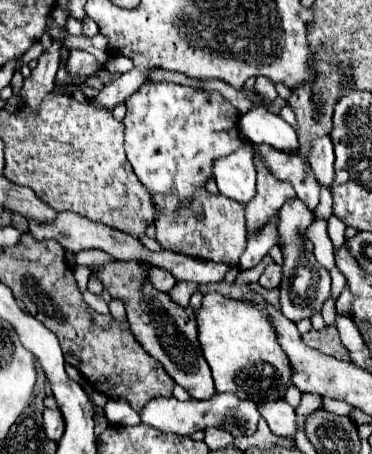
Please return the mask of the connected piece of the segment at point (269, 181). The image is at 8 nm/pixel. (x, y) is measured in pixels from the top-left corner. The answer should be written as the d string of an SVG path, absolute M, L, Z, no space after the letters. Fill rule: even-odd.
M258 157L254 159L256 169L258 169L258 195L246 203L246 229L248 235L250 231L258 231L262 223L270 221L272 215L288 201L294 197L294 189L290 183L282 183L272 173L266 169L264 161Z

